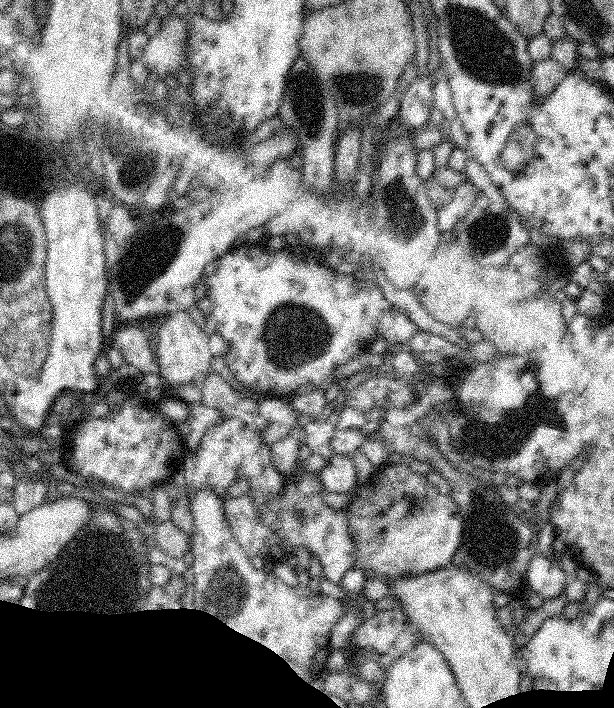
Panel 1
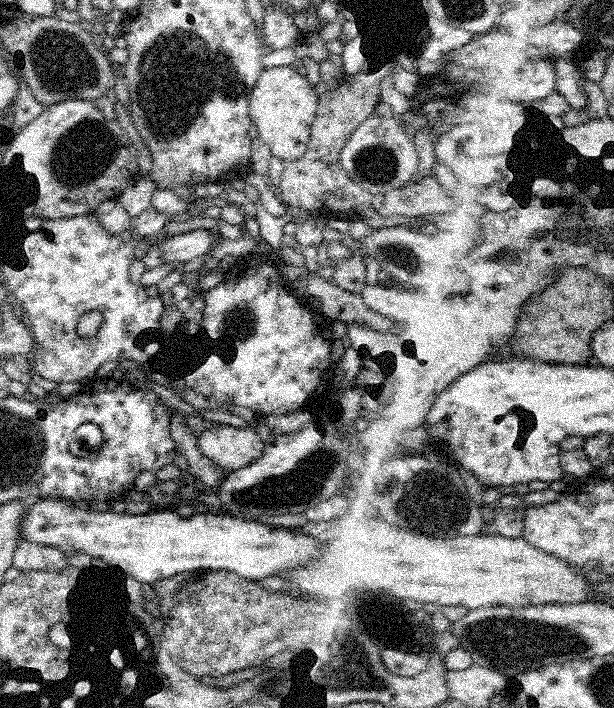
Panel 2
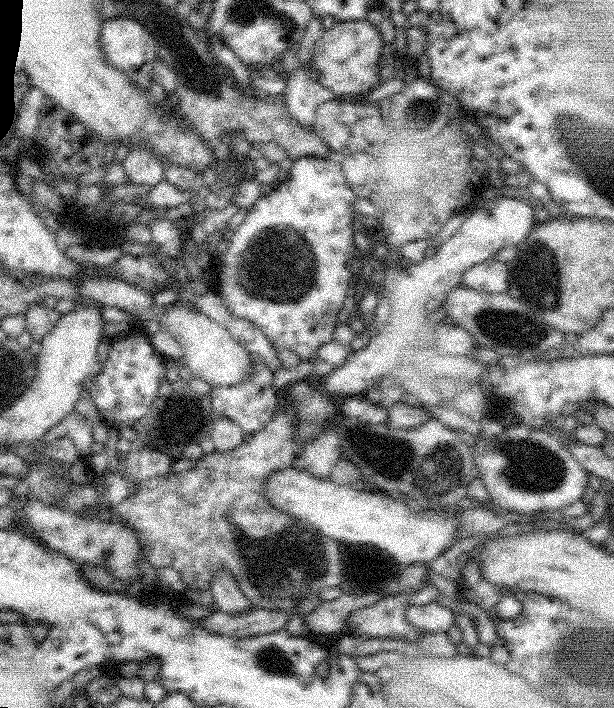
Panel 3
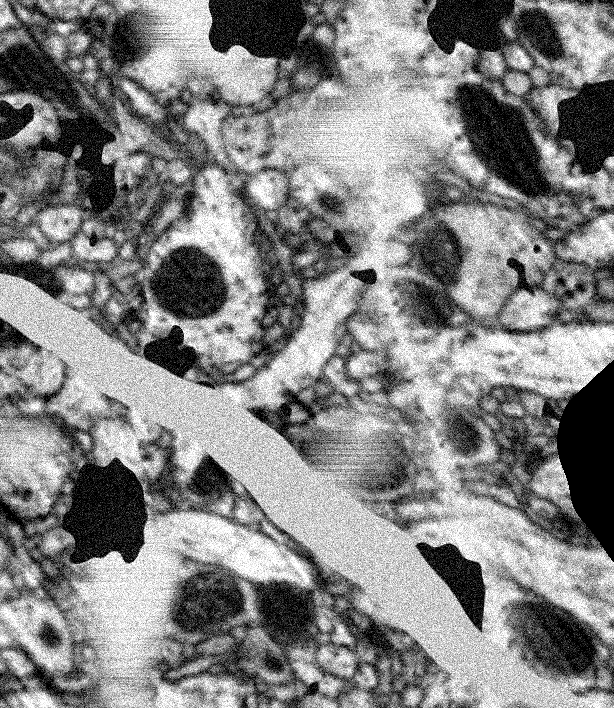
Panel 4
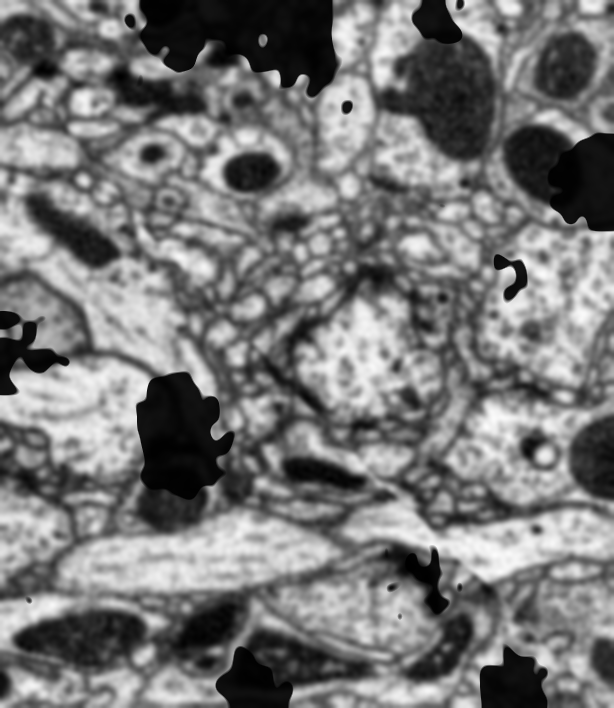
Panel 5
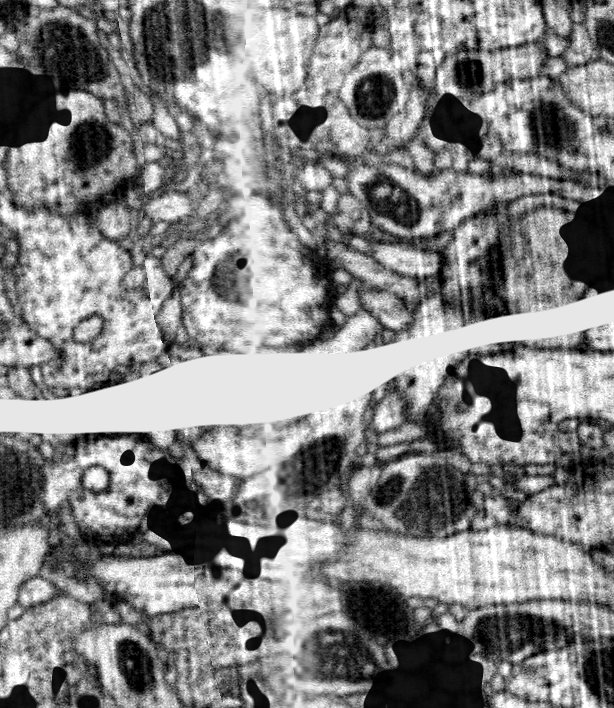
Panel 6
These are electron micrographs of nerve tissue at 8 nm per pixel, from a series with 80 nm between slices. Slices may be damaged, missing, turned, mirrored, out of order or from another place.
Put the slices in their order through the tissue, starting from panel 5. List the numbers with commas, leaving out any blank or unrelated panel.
5, 2, 6, 1, 4, 3

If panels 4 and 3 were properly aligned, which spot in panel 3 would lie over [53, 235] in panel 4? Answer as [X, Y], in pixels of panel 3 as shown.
[139, 177]

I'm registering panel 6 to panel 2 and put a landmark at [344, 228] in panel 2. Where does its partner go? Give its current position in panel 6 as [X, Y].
[341, 173]

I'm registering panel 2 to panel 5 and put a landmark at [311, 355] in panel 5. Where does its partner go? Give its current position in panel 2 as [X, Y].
[312, 349]

